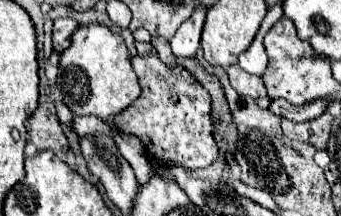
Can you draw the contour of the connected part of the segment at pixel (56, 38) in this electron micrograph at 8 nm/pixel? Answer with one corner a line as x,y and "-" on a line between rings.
59,18
59,20
55,20
55,26
53,26
53,50
57,50
57,52
67,50
71,46
73,32
79,26
81,24
75,22
73,18

